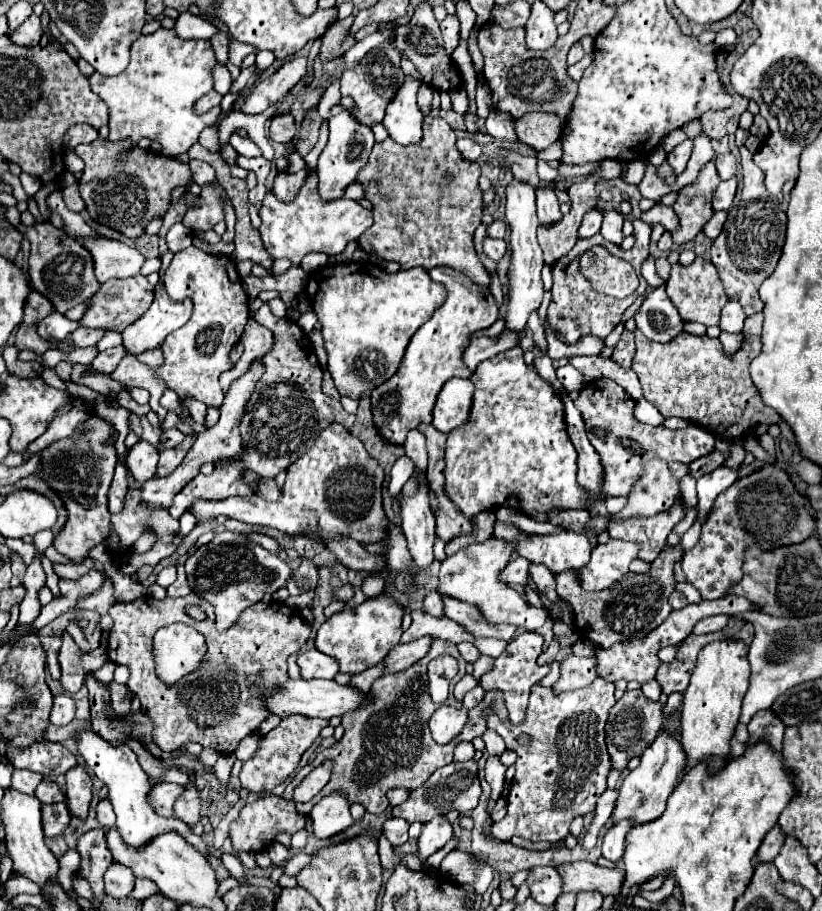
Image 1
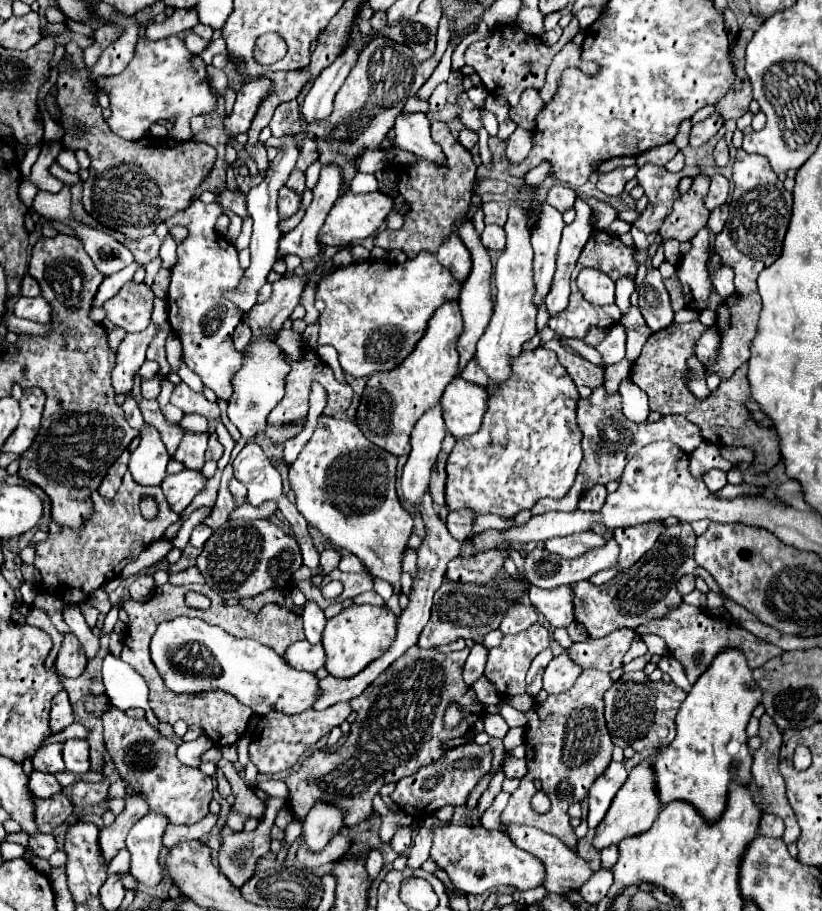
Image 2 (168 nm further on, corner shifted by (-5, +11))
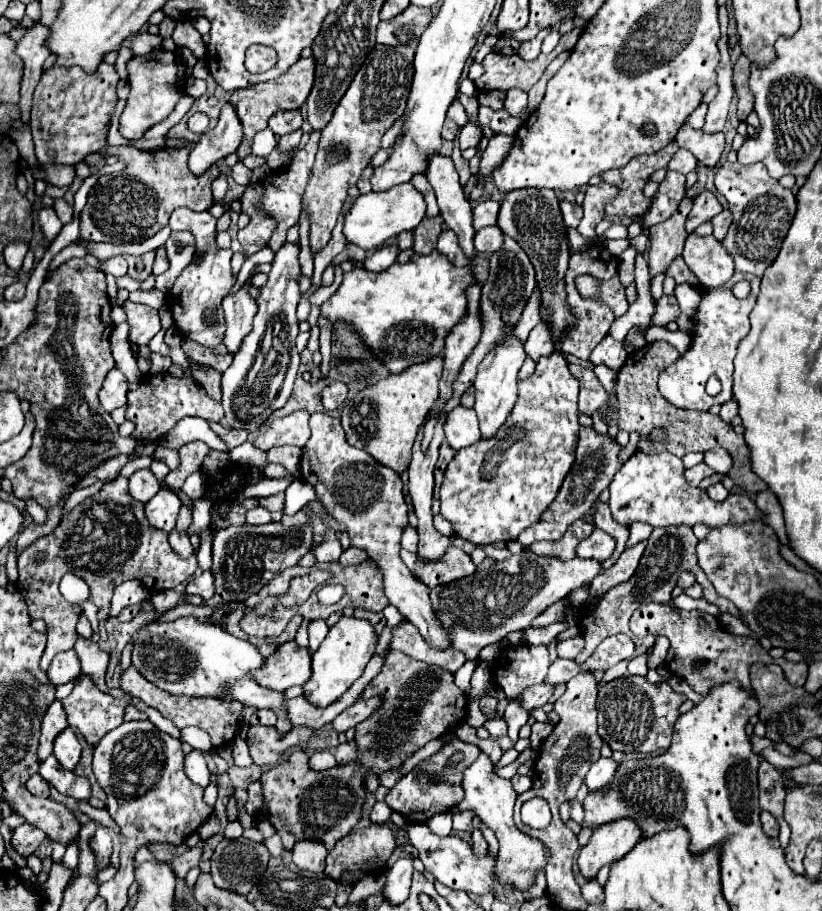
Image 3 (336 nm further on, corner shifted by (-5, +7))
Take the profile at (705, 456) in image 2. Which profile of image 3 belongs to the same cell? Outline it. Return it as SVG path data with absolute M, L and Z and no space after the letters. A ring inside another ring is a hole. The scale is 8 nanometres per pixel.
M700 462L700 464L696 464L694 468L688 468L686 470L686 480L688 480L688 484L690 486L698 486L704 478L708 478L708 476L714 476L716 472L710 468L710 466L706 466L704 462Z

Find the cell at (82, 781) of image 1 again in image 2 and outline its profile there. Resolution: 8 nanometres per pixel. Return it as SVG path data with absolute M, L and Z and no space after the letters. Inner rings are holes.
M66 740L62 744L62 758L66 762L66 770L84 774L90 770L88 758L88 742L86 740Z

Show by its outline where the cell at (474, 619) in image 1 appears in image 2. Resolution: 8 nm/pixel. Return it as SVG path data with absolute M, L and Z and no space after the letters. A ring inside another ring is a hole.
M518 604L518 606L510 606L510 610L506 612L500 630L504 634L518 634L524 628L530 628L534 622L538 622L538 614L534 610L534 606L530 604Z

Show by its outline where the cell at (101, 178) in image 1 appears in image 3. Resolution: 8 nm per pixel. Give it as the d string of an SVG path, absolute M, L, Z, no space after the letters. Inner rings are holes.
M192 142L184 148L158 148L158 150L138 150L134 146L106 146L104 150L100 150L100 154L90 154L86 164L106 164L108 156L116 156L118 160L122 160L126 164L126 168L122 172L114 172L114 174L106 174L106 176L98 178L96 186L88 194L86 208L82 210L80 236L84 240L112 242L112 244L142 242L142 240L154 236L158 230L162 230L168 224L170 214L180 206L186 206L196 212L208 210L214 204L210 184L218 176L218 166L210 166L208 172L204 172L204 174L200 174L200 178L196 178L196 174L192 174L188 170L188 154L192 152L192 146L194 146Z

